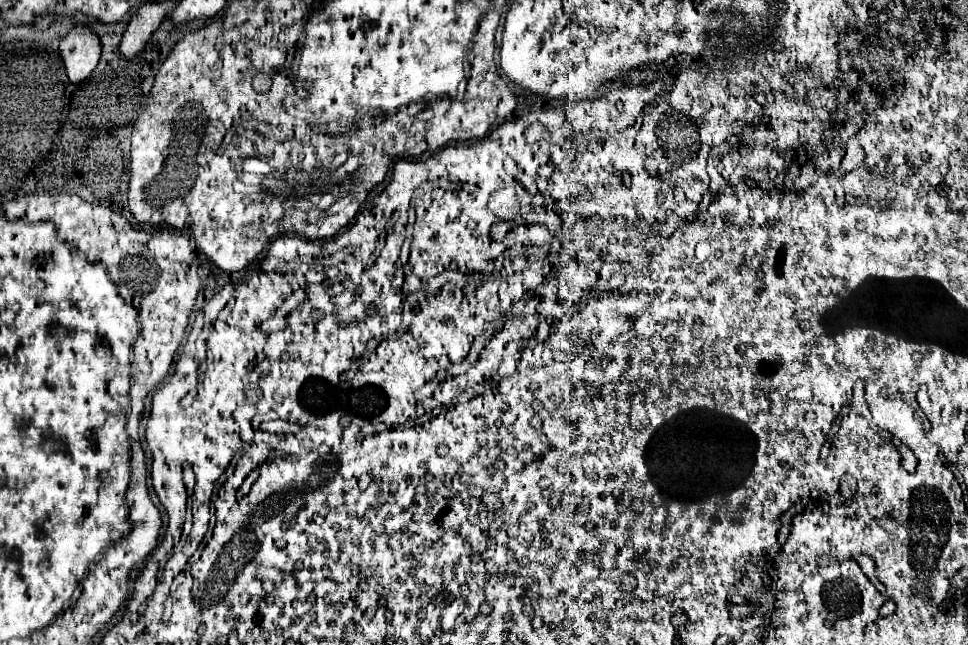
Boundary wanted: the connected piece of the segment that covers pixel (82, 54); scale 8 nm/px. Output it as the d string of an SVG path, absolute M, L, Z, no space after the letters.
M76 27L60 41L60 57L64 61L70 83L80 85L98 65L100 41L90 29Z

